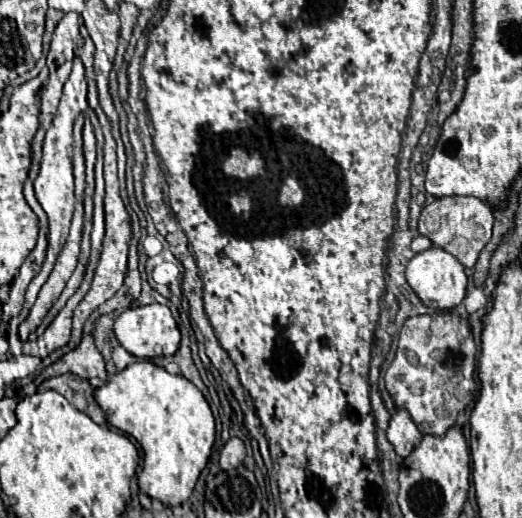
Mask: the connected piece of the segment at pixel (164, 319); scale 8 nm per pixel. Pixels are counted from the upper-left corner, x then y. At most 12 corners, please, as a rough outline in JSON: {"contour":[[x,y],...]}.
{"contour":[[170,307],[126,309],[114,323],[138,359],[174,355],[180,331]]}

